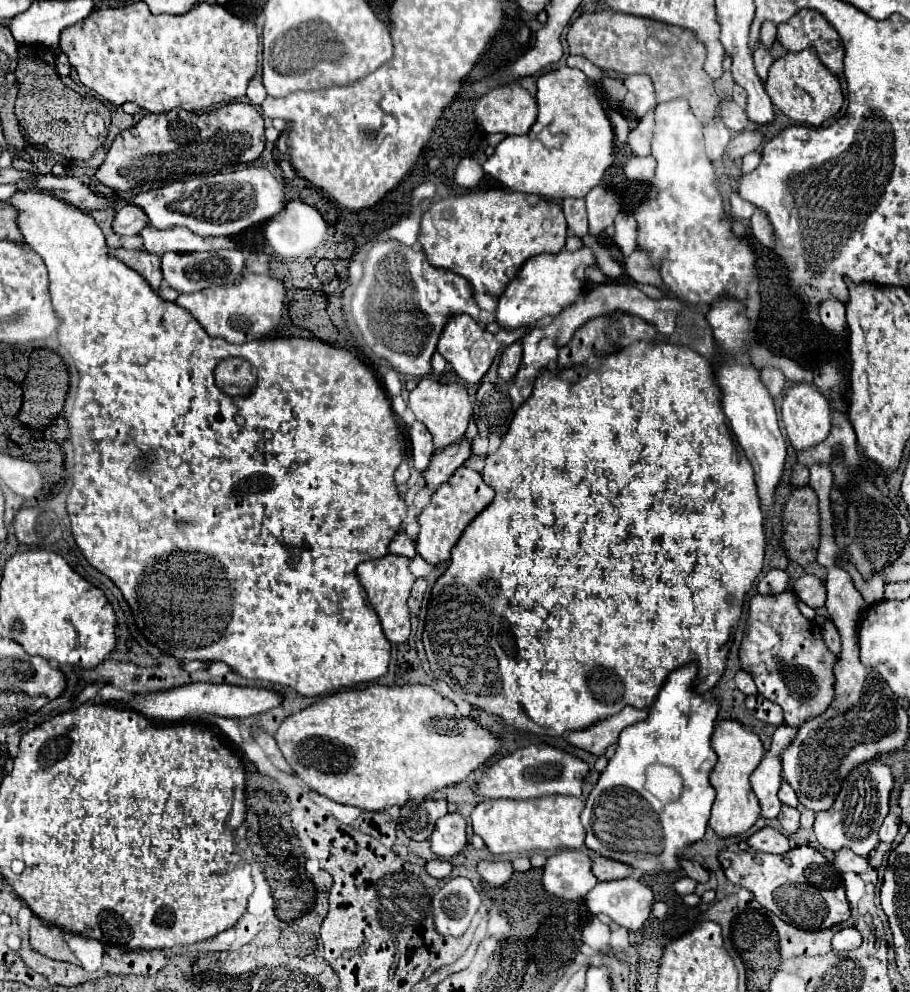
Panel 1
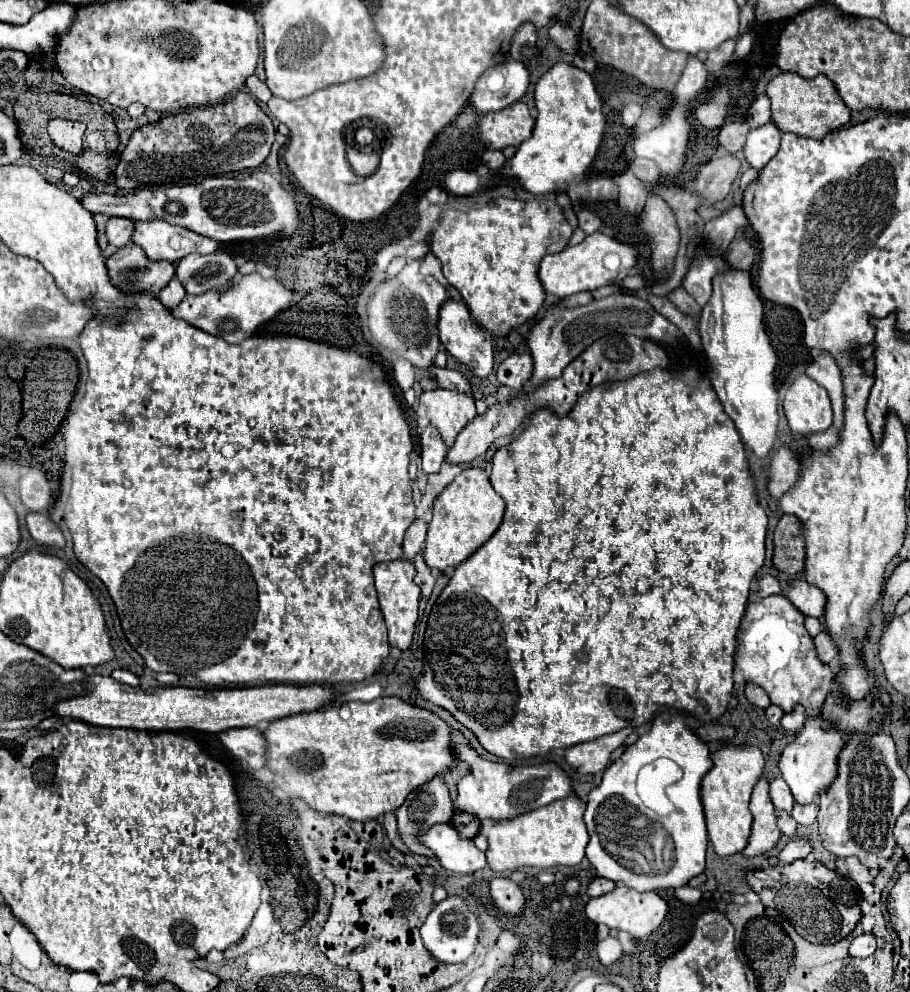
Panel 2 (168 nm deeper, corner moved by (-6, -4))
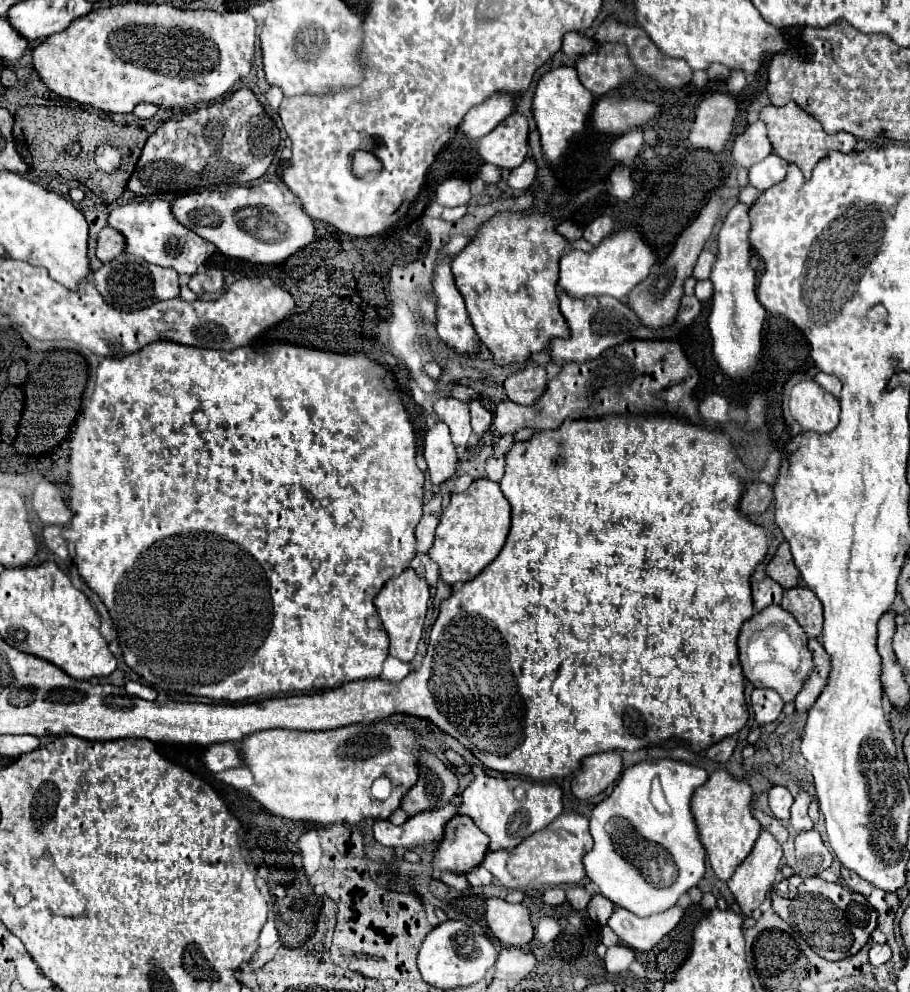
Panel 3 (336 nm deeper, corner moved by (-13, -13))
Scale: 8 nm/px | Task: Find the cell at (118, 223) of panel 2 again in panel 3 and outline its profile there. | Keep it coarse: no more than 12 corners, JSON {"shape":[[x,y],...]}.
{"shape":[[102,228],[96,242],[98,260],[110,262],[122,252],[122,236]]}

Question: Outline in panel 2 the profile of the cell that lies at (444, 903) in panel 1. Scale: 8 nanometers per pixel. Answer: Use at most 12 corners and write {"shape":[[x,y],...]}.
{"shape":[[451,895],[421,927],[443,963],[465,961],[479,935],[477,915]]}

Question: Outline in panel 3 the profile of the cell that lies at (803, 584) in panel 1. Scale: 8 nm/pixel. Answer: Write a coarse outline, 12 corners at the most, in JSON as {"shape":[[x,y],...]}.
{"shape":[[810,588],[784,590],[780,606],[808,638],[822,634],[822,604]]}

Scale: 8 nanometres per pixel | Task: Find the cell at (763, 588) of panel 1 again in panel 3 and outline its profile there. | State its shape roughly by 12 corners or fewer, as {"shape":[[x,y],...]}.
{"shape":[[770,578],[752,582],[754,610],[782,600],[782,588]]}

